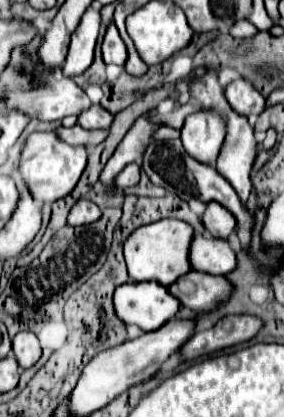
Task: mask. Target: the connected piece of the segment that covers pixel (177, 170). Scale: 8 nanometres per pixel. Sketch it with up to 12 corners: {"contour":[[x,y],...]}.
{"contour":[[181,140],[151,142],[143,170],[181,200],[223,204],[249,250],[255,216],[215,166]]}

